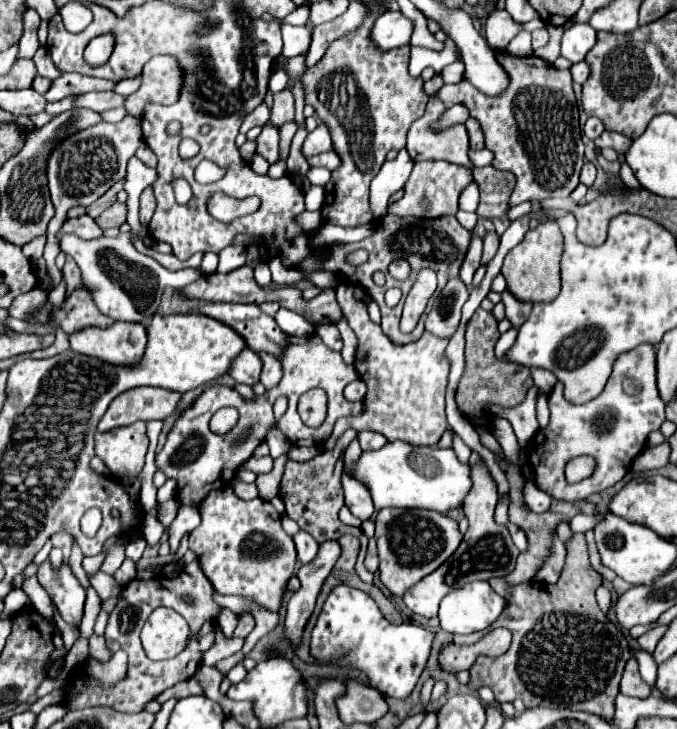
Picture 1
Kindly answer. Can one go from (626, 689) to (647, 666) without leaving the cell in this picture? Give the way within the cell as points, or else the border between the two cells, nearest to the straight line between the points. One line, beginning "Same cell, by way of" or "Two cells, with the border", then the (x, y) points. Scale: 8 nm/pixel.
Two cells, with the border (632, 658), (634, 658), (634, 660), (637, 661), (637, 663), (639, 664), (639, 673), (641, 674), (643, 681), (647, 682), (650, 686), (653, 686)

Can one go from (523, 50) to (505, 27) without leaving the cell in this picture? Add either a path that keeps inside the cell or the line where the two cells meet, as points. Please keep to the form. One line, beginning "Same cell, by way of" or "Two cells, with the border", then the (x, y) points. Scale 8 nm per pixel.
Two cells, with the border (506, 50), (506, 48), (509, 46), (510, 41), (512, 41), (521, 31), (529, 31), (530, 33), (532, 33)

